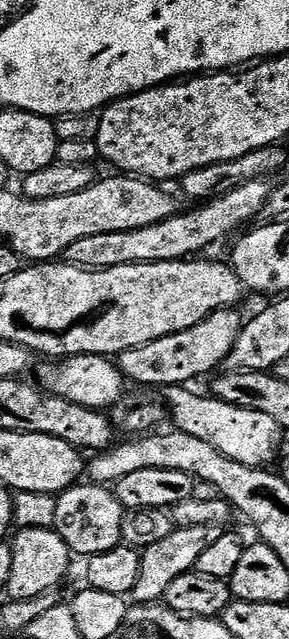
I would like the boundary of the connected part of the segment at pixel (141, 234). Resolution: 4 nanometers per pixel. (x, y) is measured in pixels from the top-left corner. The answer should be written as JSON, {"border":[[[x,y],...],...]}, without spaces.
{"border":[[[261,178],[249,180],[220,198],[212,198],[209,202],[196,205],[193,208],[196,210],[184,209],[169,220],[161,220],[161,224],[137,228],[133,232],[101,232],[101,236],[85,236],[85,240],[69,244],[66,261],[82,270],[108,270],[142,262],[177,262],[202,255],[199,254],[202,250],[229,237],[238,226],[246,227],[250,218],[257,218],[269,200],[272,189],[270,181]]]}

